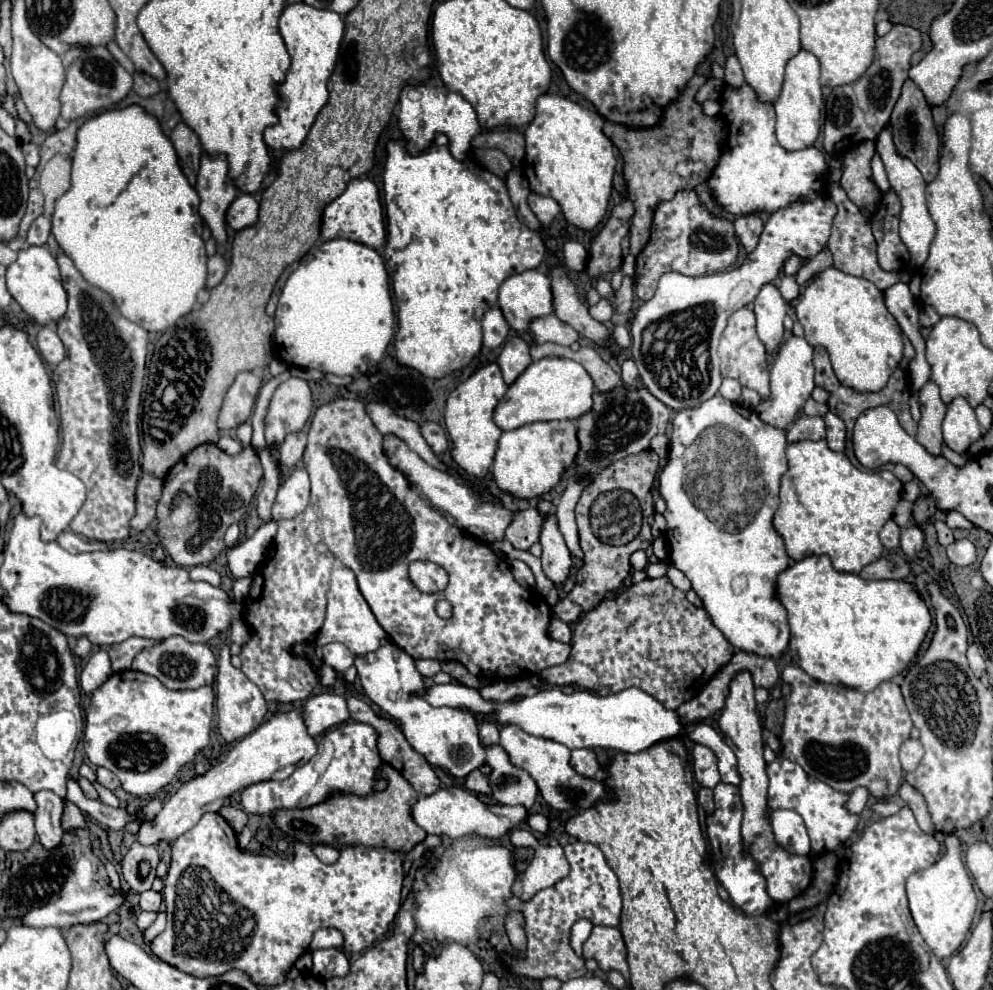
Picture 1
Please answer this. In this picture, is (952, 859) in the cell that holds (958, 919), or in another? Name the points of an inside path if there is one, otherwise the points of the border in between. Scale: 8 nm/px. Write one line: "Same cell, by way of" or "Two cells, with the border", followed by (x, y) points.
Same cell, by way of (941, 893)

